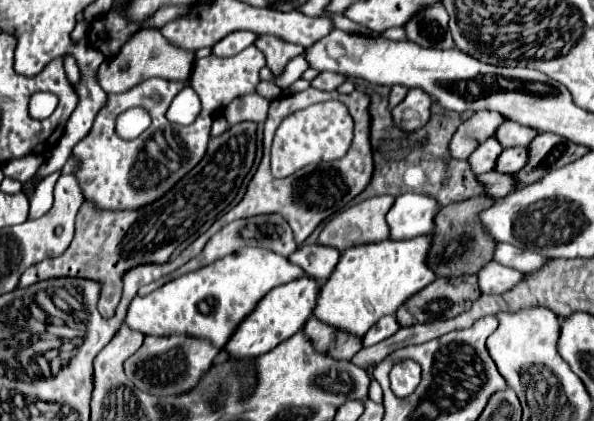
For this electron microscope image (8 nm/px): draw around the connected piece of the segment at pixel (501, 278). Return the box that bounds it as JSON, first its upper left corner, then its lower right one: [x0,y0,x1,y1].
[477,261,521,293]

